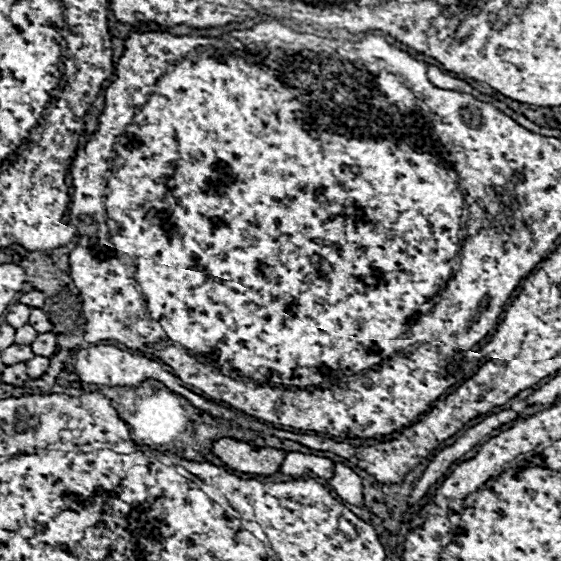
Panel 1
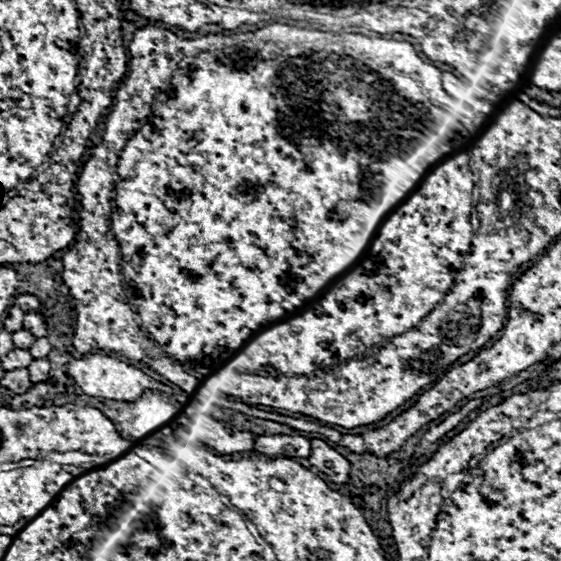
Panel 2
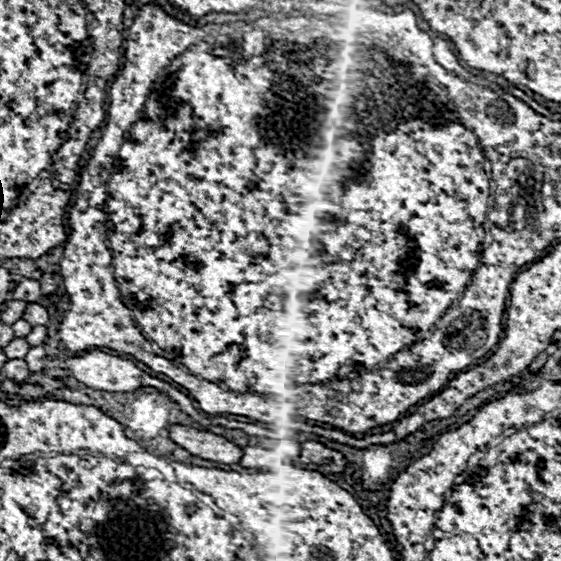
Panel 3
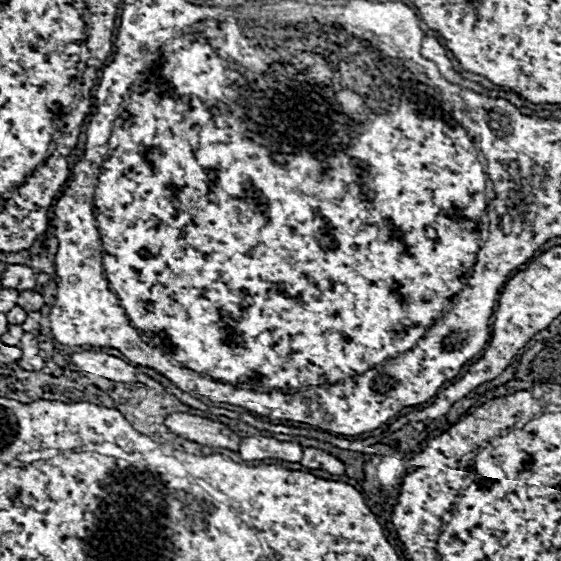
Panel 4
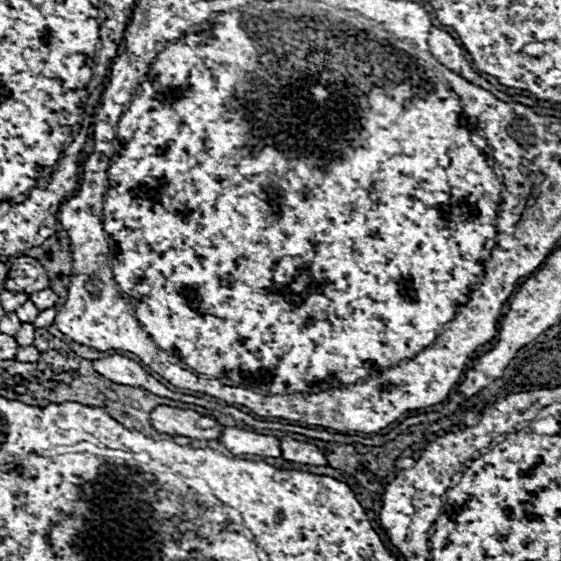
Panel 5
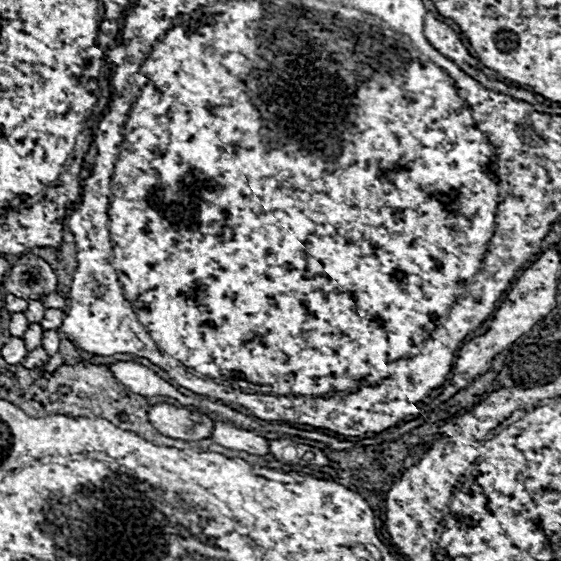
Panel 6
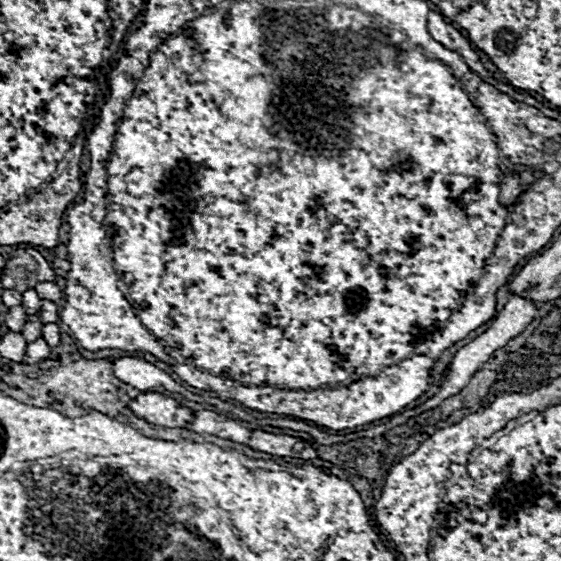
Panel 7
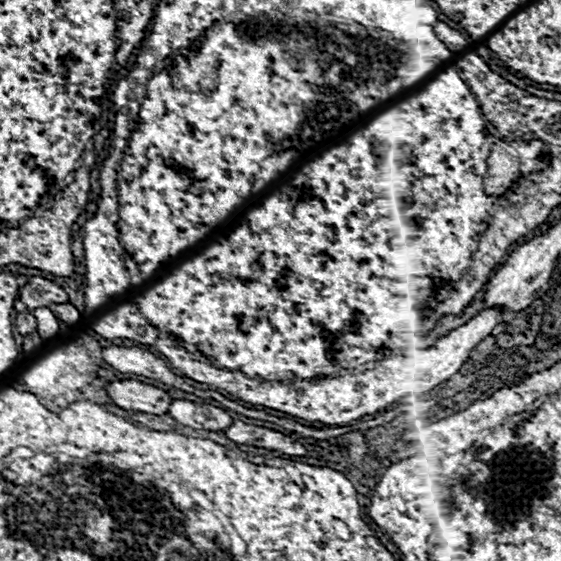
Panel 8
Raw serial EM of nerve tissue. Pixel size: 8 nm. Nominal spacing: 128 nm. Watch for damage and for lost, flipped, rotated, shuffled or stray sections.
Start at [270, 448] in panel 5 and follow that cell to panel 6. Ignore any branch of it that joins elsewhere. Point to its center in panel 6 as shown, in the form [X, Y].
[226, 435]

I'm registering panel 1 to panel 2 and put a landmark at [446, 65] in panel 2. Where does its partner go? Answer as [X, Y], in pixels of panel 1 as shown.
[428, 47]

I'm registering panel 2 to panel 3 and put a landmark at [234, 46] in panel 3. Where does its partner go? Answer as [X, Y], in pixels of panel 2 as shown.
[236, 48]

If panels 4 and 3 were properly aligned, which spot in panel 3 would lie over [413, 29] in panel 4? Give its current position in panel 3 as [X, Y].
[423, 24]

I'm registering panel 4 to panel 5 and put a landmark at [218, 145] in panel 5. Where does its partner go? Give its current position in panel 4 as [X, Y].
[209, 143]

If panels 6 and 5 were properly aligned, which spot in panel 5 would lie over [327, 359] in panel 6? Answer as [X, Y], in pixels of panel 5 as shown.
[322, 354]

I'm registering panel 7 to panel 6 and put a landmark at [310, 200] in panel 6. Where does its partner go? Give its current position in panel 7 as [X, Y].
[315, 205]

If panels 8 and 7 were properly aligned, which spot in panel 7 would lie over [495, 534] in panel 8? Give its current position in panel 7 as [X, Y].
[498, 542]

